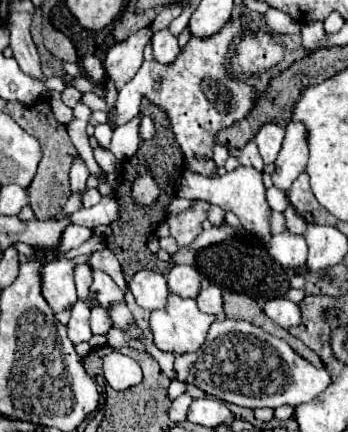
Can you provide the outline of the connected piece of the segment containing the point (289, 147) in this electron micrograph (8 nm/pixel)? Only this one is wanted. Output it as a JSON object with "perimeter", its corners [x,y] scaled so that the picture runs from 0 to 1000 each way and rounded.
{"perimeter":[[[828,285],[816,340],[793,368],[793,391],[782,400],[787,433],[816,451],[828,447],[845,414],[879,391],[885,377],[885,331],[874,331],[874,294],[862,285]]]}

